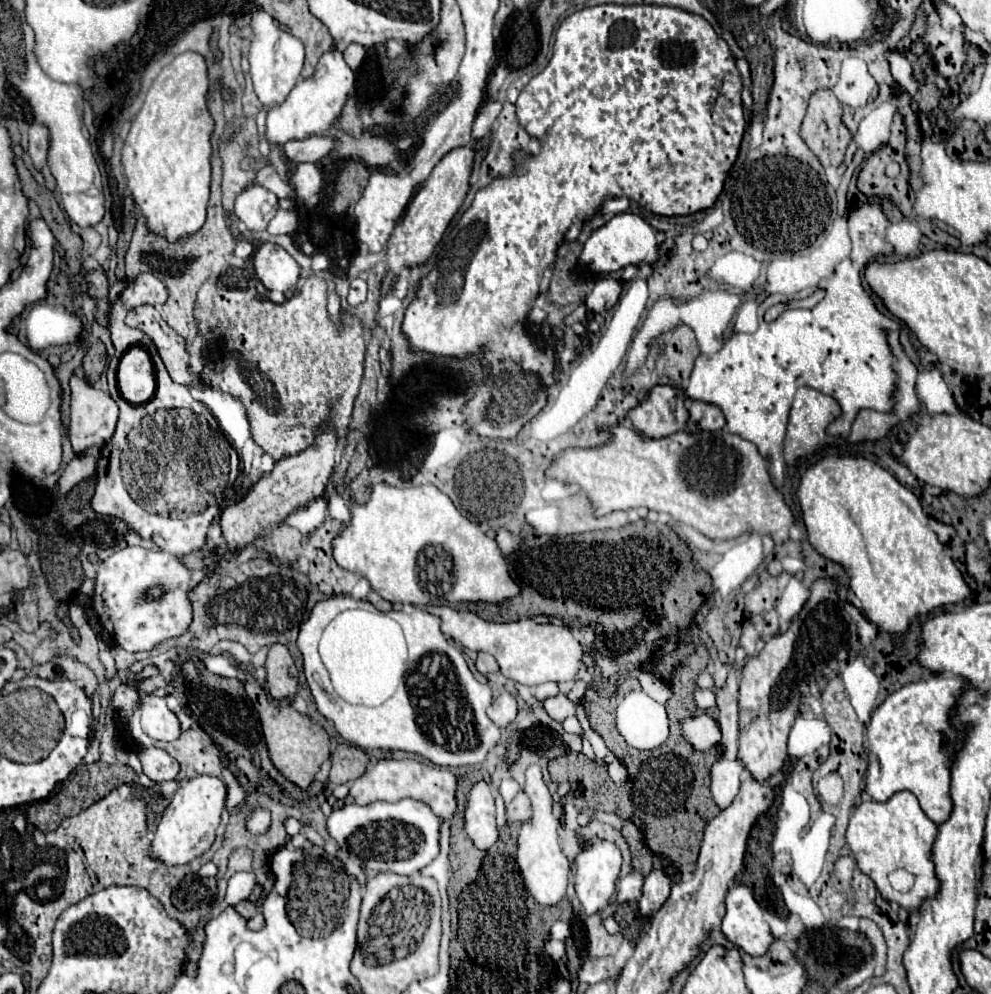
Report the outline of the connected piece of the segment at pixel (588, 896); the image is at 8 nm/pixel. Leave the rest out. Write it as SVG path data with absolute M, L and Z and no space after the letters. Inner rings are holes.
M597 841L583 849L575 859L575 891L587 915L603 911L617 885L621 853L609 841Z

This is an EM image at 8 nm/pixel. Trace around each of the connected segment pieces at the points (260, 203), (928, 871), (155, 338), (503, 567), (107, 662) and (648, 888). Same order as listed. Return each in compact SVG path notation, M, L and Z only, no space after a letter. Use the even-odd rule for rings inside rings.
M247 187L235 199L235 215L245 223L249 231L263 231L269 219L279 209L277 197L263 187Z
M899 791L885 803L871 799L859 801L849 819L845 837L857 867L875 881L883 899L897 901L901 907L917 911L925 897L935 897L939 891L939 881L935 881L935 871L931 865L931 841L935 841L935 823L923 813L917 797L911 791ZM895 869L905 869L915 877L913 887L907 893L899 893L889 885L887 875Z
M141 305L127 313L125 323L129 327L141 329L157 347L165 369L171 379L181 385L191 385L193 377L189 375L189 353L185 351L185 341L163 321L159 311L153 305Z
M371 483L369 485L371 489L371 495L367 497L365 503L357 503L351 499L349 503L349 511L351 511L351 519L349 519L349 525L343 525L337 533L337 537L331 541L331 547L333 547L333 557L337 561L339 567L347 569L347 571L353 571L353 573L359 573L363 575L375 593L379 593L383 599L387 601L399 601L399 603L411 603L411 605L443 605L443 599L447 603L457 603L457 601L503 601L507 597L513 597L519 593L519 587L515 585L515 581L511 579L509 575L509 565L507 565L507 559L501 555L497 543L493 537L485 535L477 523L471 523L467 517L463 517L455 505L451 503L451 499L441 493L437 487L433 485L421 485L421 487L411 487L411 489L399 489L399 487L393 487L389 483ZM497 589L497 599L489 599L491 597L491 591Z
M101 639L98 642L98 646L99 646L100 660L106 668L107 678L111 680L114 677L117 670L114 658L111 654L111 650L107 646L107 644Z
M655 865L651 875L645 879L643 889L641 889L641 897L637 901L639 915L649 917L649 915L657 913L659 905L663 905L669 891L671 891L671 879L663 873L661 865Z

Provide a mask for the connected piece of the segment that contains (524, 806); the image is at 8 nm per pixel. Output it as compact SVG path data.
M519 793L511 803L507 803L505 811L507 811L507 823L521 823L527 817L531 817L531 805L527 801L527 795Z

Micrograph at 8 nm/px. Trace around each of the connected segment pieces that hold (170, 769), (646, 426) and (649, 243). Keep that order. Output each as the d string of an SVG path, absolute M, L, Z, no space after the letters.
M145 747L139 751L139 761L143 765L143 773L151 781L173 781L179 773L179 763L163 749Z
M657 385L649 389L647 397L633 409L627 411L627 419L639 435L649 439L661 439L681 431L687 423L683 389Z
M633 213L615 215L601 229L591 233L591 237L585 241L583 251L579 255L579 263L593 273L613 273L617 269L623 269L625 265L637 265L641 261L655 263L657 259L659 259L657 231L649 223L645 223L639 215Z

